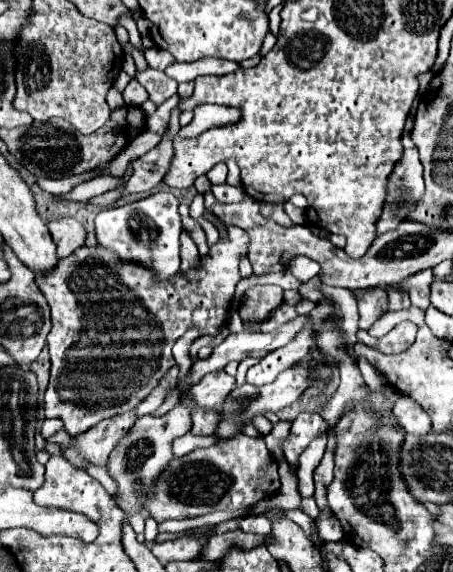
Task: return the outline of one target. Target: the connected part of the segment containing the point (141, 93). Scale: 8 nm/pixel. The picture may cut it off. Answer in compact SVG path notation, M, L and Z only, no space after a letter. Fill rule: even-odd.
M131 79L123 91L123 99L127 105L141 105L149 99L149 93L145 91L145 87L137 79Z

